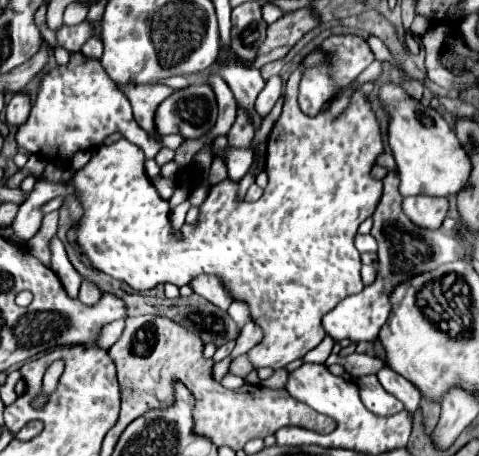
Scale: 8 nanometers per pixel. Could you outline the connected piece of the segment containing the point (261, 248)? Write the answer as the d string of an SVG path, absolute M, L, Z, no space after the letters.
M300 68L290 74L284 92L282 114L268 138L268 186L262 198L256 202L238 200L238 182L230 178L214 184L200 206L196 224L184 224L184 238L178 242L172 236L166 213L169 203L160 198L152 186L144 170L144 154L126 138L120 138L110 146L94 148L90 162L70 180L38 182L32 190L32 194L54 194L62 198L68 198L70 192L78 192L76 198L84 210L76 226L76 242L80 252L88 256L88 260L98 270L126 282L138 292L166 282L172 282L180 288L188 285L196 274L214 274L222 278L230 300L246 302L250 306L252 320L264 332L262 342L248 352L254 368L284 368L288 362L302 358L306 352L316 348L326 336L322 328L322 316L346 296L358 294L364 288L360 278L360 252L354 248L354 236L358 226L374 214L382 196L382 182L370 176L370 168L376 156L382 152L382 140L380 126L370 110L368 98L358 88L344 88L326 112L310 118L302 114L296 100L300 76Z

